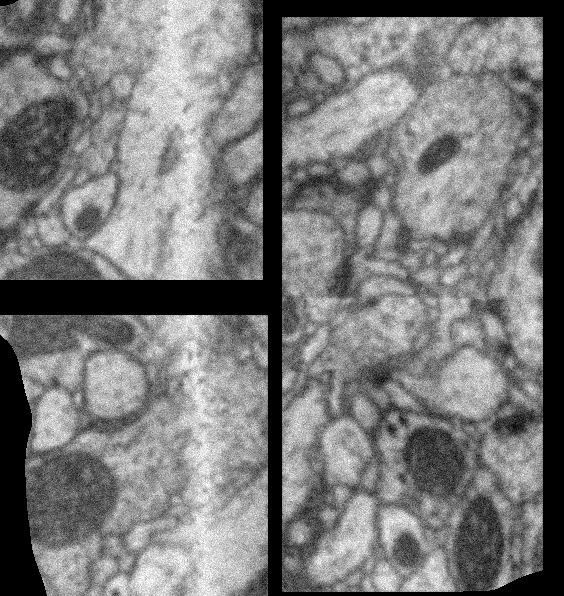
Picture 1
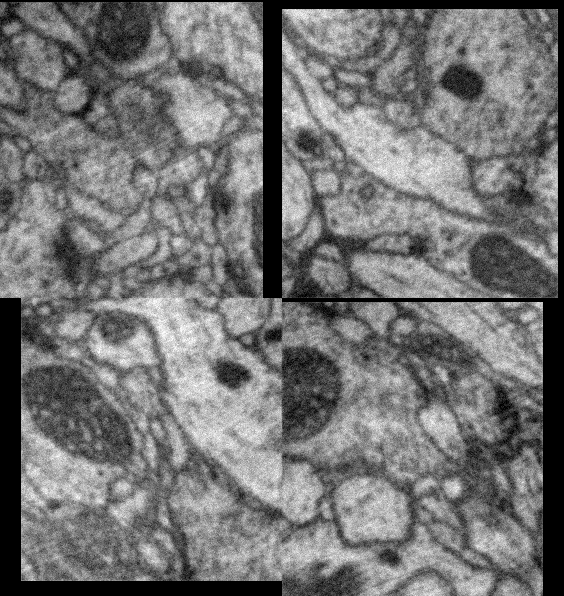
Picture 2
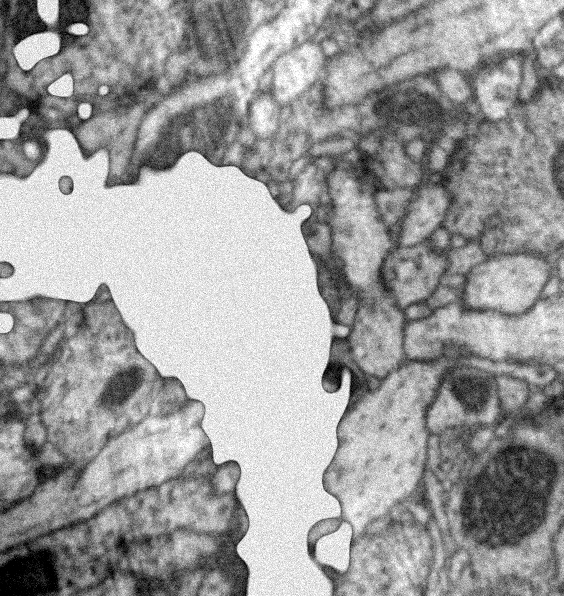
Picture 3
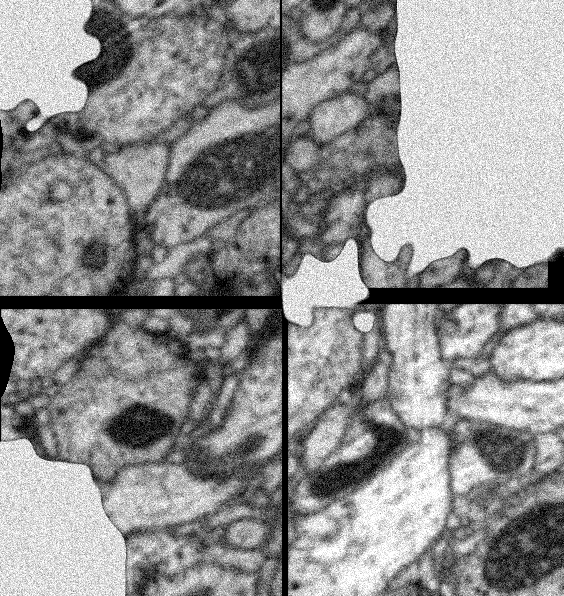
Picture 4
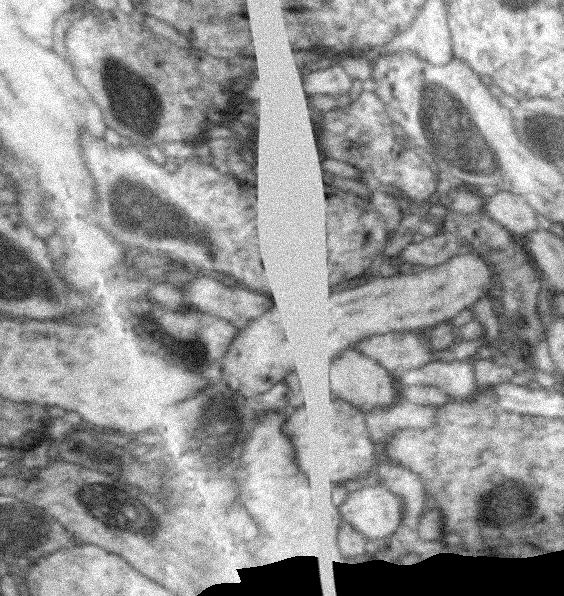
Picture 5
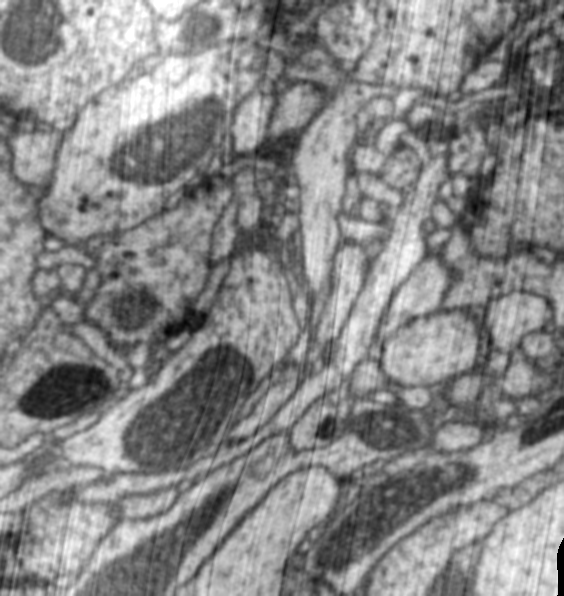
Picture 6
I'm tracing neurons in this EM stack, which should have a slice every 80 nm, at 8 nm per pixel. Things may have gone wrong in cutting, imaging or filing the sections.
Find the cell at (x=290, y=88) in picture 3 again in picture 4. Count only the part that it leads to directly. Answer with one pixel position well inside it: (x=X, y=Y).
(x=343, y=113)

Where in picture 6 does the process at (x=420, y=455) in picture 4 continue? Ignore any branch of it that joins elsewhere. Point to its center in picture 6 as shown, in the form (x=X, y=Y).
(x=237, y=591)

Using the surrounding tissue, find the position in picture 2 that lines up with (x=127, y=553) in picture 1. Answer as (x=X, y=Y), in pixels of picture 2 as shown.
(x=345, y=326)

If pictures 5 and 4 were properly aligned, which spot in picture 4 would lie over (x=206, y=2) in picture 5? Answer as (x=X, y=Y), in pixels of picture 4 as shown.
(x=53, y=324)

